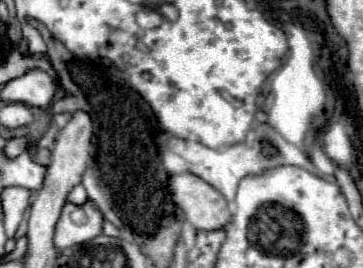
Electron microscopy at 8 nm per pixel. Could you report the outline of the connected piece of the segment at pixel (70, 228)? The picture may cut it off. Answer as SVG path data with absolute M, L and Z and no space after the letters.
M87 199L81 207L65 203L59 215L59 223L55 225L53 243L57 249L65 249L91 241L103 233L103 221L103 211L93 199Z

